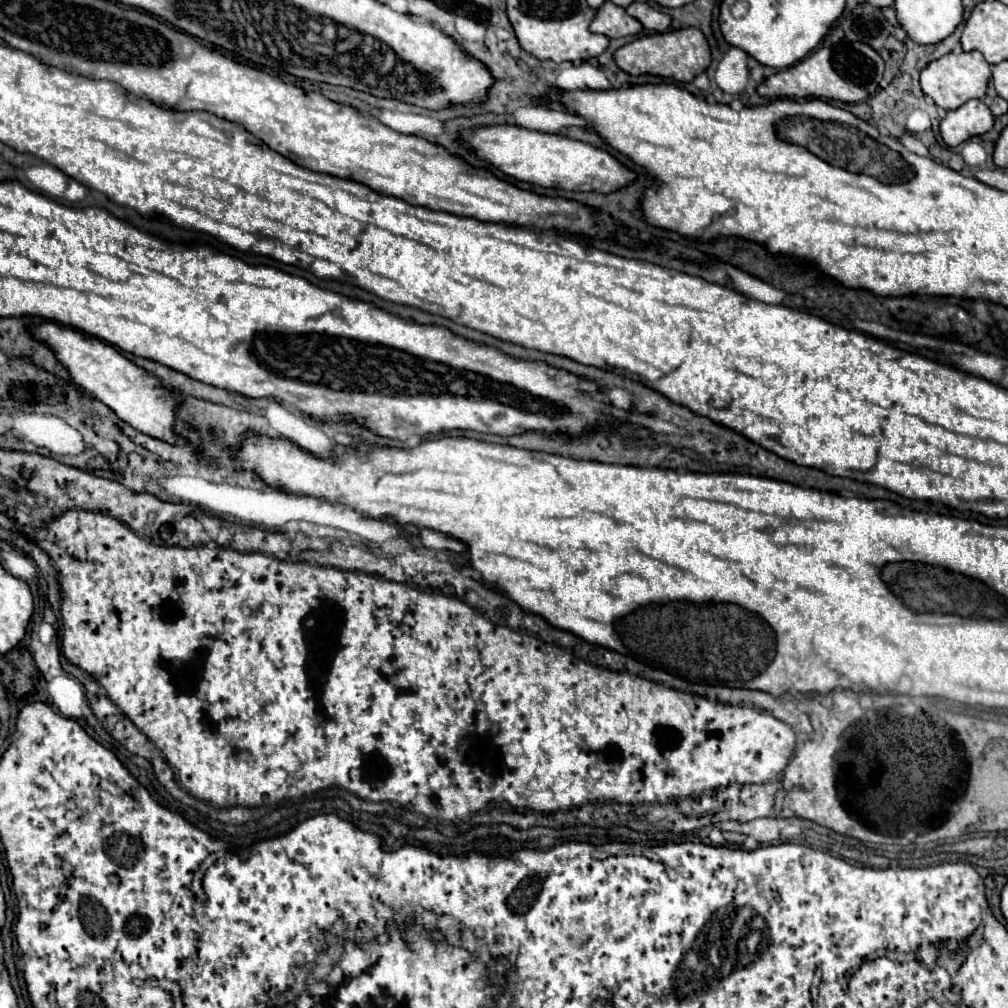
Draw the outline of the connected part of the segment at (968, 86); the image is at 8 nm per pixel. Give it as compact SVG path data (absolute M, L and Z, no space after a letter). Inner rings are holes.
M978 51L962 52L962 54L946 54L934 62L930 62L920 74L920 86L924 94L928 94L936 106L944 110L956 110L972 98L984 98L988 82L990 82L990 64Z

